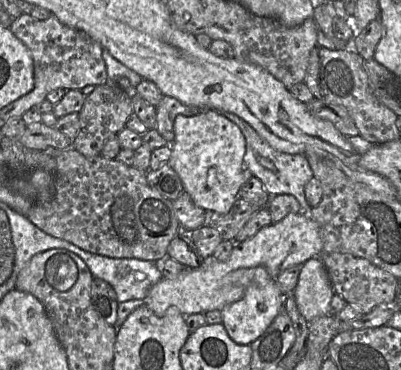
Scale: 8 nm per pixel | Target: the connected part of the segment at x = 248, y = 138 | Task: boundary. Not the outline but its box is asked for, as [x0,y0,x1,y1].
[230,116,314,215]

